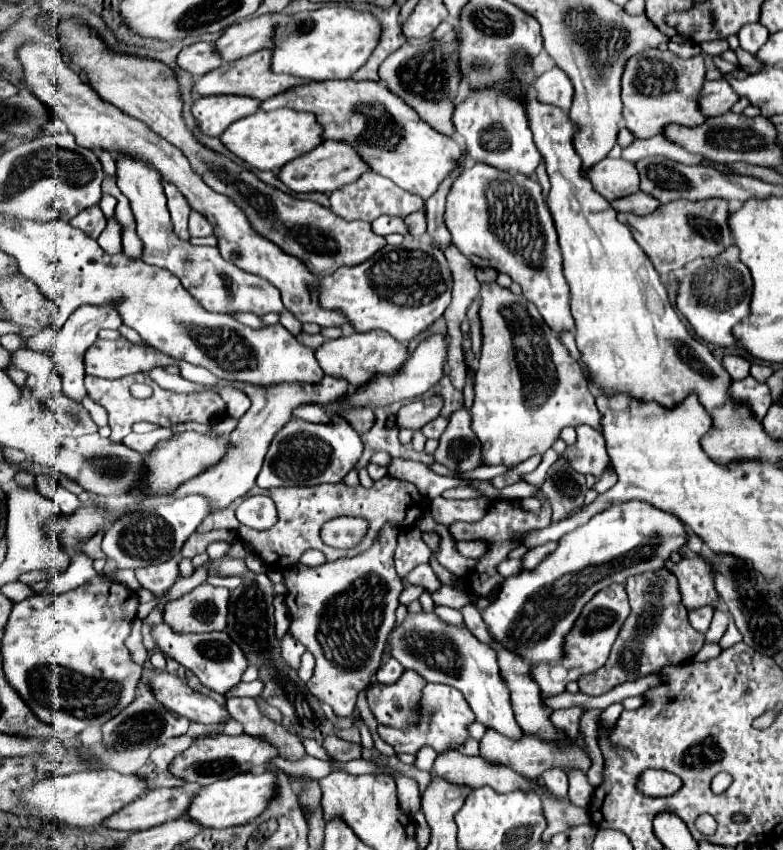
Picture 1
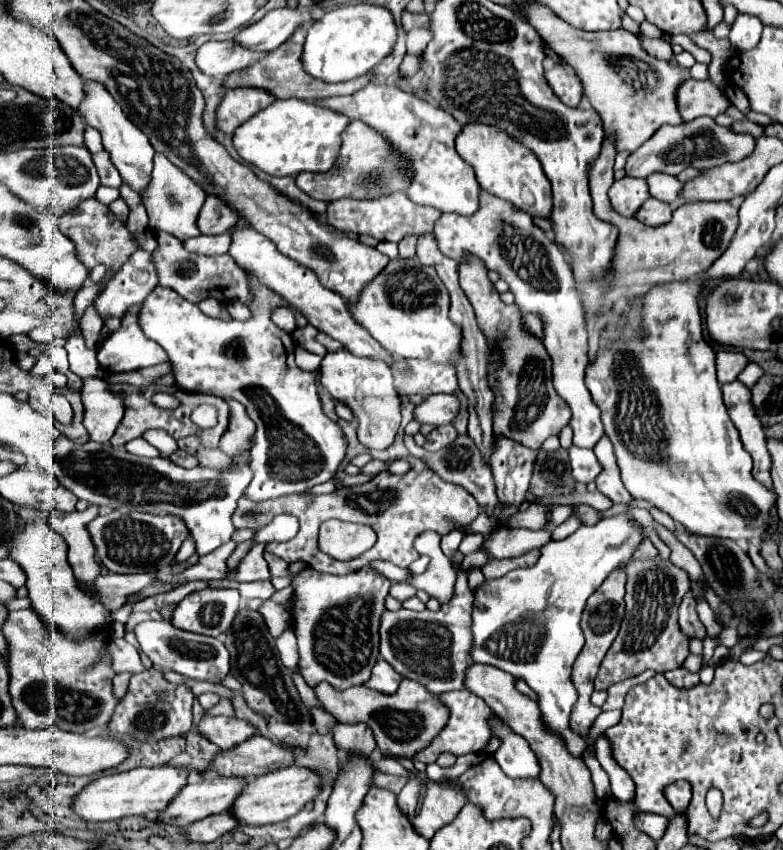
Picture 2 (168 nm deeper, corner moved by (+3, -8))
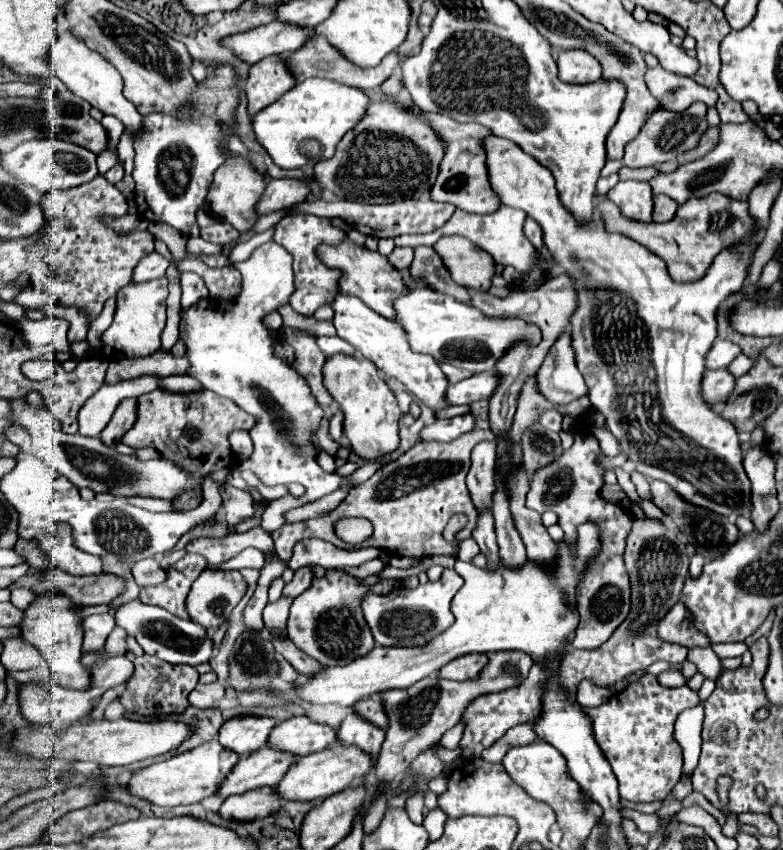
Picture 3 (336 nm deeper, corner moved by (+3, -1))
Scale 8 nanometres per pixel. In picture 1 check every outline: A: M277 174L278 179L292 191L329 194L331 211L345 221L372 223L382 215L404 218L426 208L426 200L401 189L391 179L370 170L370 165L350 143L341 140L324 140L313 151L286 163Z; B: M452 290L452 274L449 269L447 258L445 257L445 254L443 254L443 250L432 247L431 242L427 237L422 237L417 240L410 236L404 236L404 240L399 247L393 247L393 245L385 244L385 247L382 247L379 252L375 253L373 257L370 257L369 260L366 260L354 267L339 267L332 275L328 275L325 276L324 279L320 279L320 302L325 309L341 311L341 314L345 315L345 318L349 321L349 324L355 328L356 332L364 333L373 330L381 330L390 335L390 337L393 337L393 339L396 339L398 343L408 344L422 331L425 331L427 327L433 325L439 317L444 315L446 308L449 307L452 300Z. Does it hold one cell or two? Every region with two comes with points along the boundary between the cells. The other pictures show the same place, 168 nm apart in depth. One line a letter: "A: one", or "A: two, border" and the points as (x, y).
A: two, border (370, 170), (367, 170), (353, 182), (345, 184), (329, 194)
B: one

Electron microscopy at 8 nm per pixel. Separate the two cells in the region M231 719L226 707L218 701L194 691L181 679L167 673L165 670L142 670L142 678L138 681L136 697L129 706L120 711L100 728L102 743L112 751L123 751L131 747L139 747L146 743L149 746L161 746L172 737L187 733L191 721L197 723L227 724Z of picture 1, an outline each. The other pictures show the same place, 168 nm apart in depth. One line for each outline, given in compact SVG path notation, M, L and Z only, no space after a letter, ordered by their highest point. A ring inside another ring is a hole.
M143 669L142 678L152 687L152 693L158 703L186 717L190 722L227 724L231 719L226 707L218 701L194 691L181 679L165 670Z
M143 678L138 681L136 697L129 706L120 711L100 728L102 730L102 743L112 751L123 751L131 747L139 747L146 743L149 746L161 746L172 737L181 736L187 733L190 721L173 710L162 706L154 698L152 687Z

